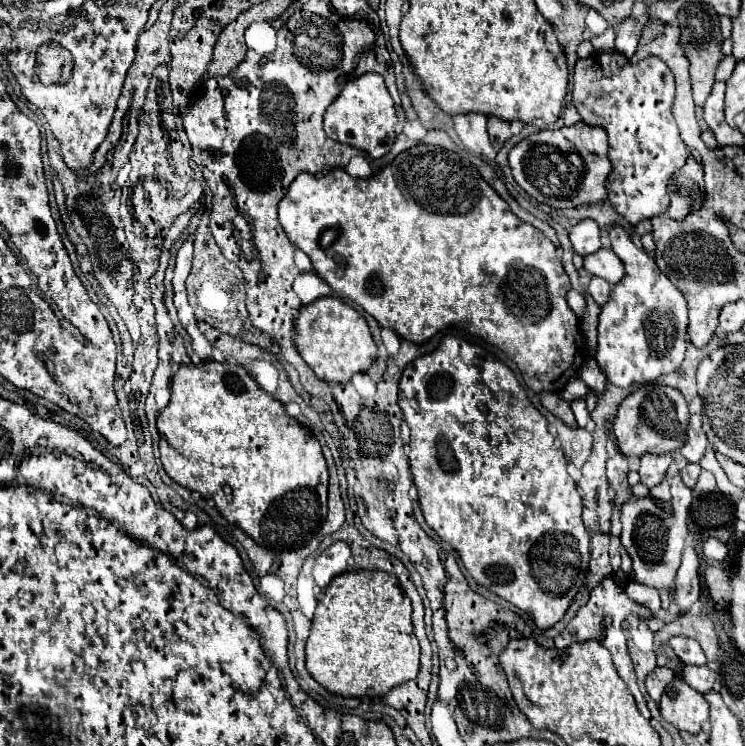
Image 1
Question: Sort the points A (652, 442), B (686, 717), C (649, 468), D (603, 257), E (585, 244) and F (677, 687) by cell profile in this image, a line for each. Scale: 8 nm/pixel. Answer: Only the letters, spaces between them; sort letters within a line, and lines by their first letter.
A
B F
C
D
E

